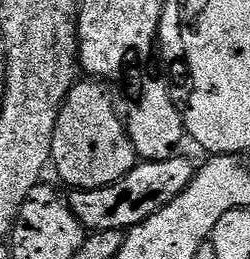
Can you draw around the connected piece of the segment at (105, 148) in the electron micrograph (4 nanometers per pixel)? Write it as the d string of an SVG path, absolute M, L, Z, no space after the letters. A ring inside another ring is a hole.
M95 78L73 83L60 108L52 139L51 163L73 189L101 188L118 182L136 167L138 157L132 149L125 121L116 113L116 104L108 93L109 85Z

